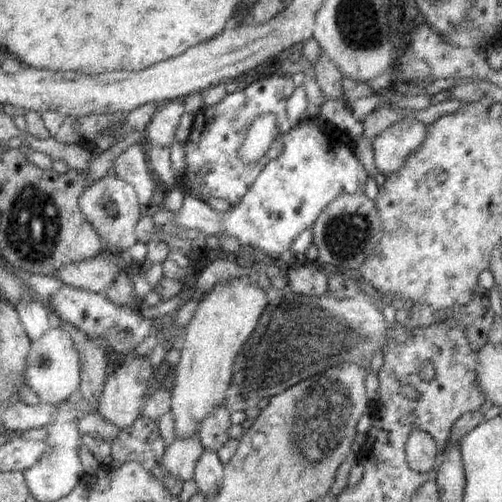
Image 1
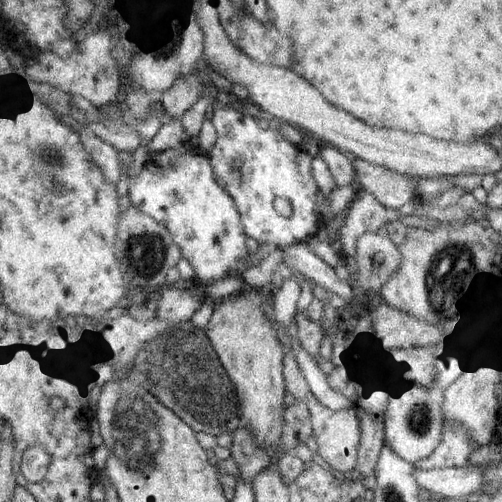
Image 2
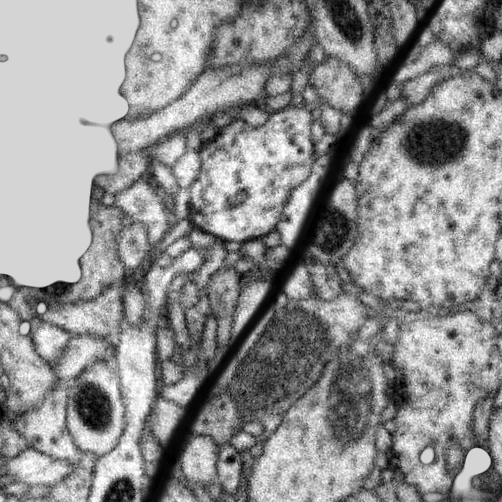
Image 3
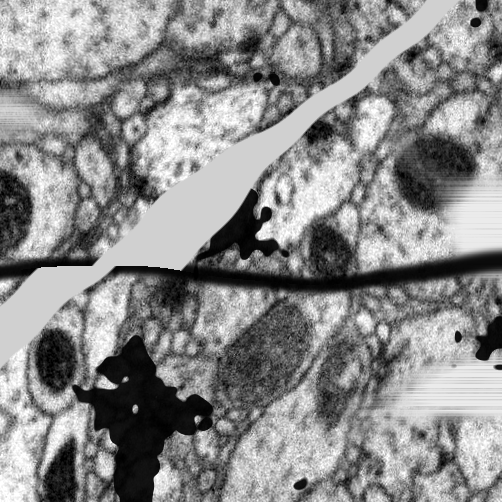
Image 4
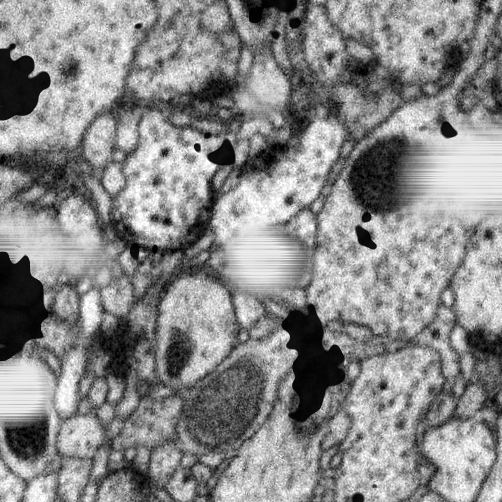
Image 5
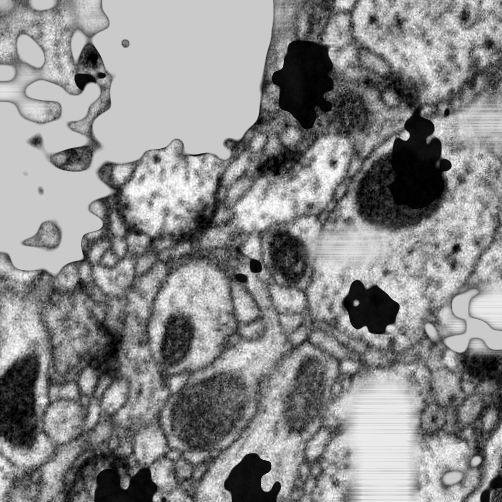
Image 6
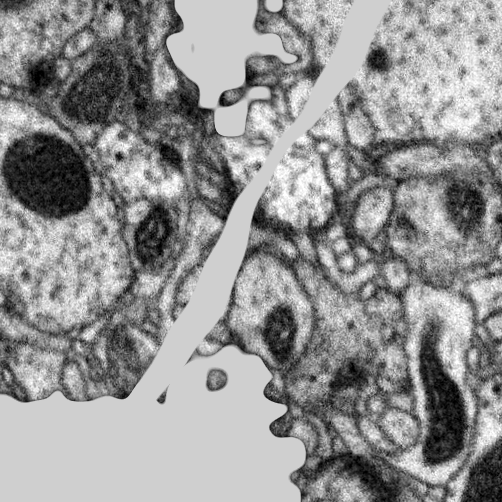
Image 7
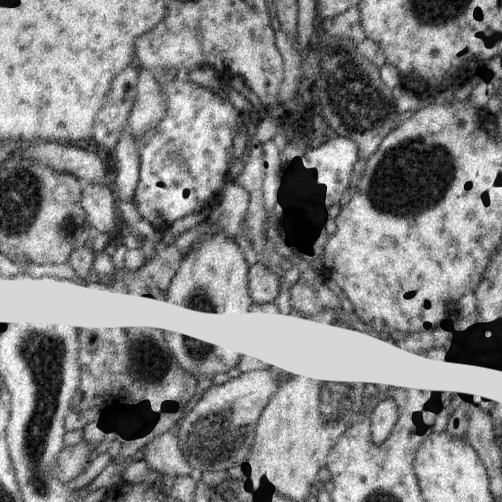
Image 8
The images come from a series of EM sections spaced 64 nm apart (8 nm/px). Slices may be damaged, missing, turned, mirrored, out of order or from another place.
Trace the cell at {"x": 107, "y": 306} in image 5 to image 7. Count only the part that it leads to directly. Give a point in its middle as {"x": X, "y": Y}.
{"x": 351, "y": 283}

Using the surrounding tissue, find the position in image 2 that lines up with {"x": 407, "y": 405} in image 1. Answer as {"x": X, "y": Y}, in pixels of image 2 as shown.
{"x": 54, "y": 416}

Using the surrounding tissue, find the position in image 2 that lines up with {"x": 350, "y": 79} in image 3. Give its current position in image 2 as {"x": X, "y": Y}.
{"x": 176, "y": 81}

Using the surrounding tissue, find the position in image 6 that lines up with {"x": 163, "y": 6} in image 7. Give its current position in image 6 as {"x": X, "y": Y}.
{"x": 280, "y": 21}

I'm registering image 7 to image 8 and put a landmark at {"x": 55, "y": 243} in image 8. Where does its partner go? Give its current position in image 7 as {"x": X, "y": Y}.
{"x": 424, "y": 246}

